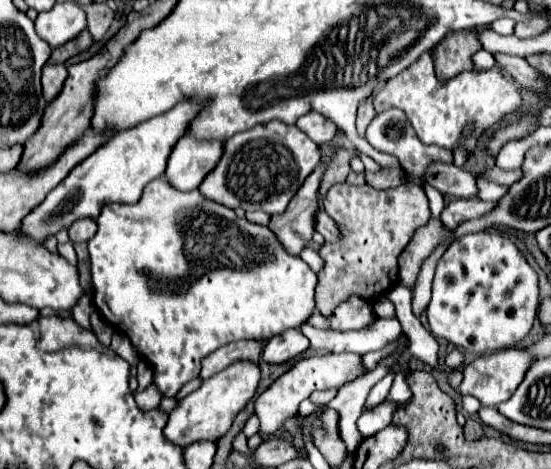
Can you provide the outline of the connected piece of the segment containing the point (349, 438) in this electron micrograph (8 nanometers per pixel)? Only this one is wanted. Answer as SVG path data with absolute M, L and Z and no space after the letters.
M408 342L400 344L394 354L382 358L380 364L378 364L374 370L366 372L366 376L356 378L356 380L350 382L350 384L344 384L342 390L338 390L336 398L328 402L328 408L338 410L338 414L340 414L340 436L342 436L342 440L344 440L344 444L346 444L346 448L348 448L350 452L354 452L356 446L358 446L360 440L362 440L362 434L360 434L358 428L356 428L356 420L358 420L360 414L364 412L364 400L366 400L370 388L392 370L392 366L398 362L400 354L402 354L406 348L408 348Z

